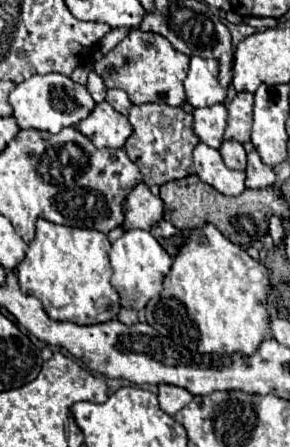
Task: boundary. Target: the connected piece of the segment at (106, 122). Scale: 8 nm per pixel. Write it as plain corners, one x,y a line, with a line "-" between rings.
106,101
98,103
94,113
80,121
78,131
86,135
96,147
110,147
110,149
120,149
124,147
126,139
132,135
132,125
130,121
114,111

